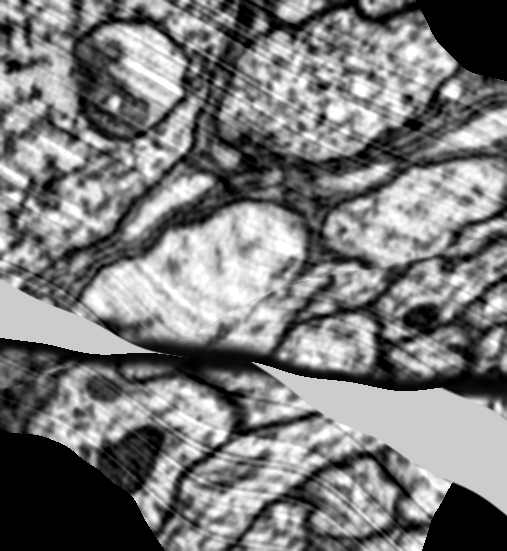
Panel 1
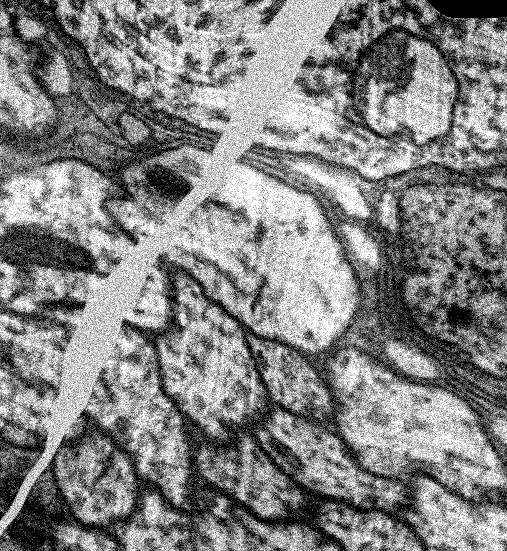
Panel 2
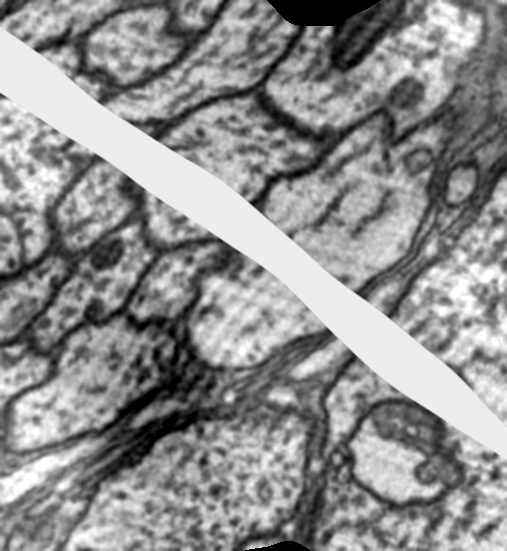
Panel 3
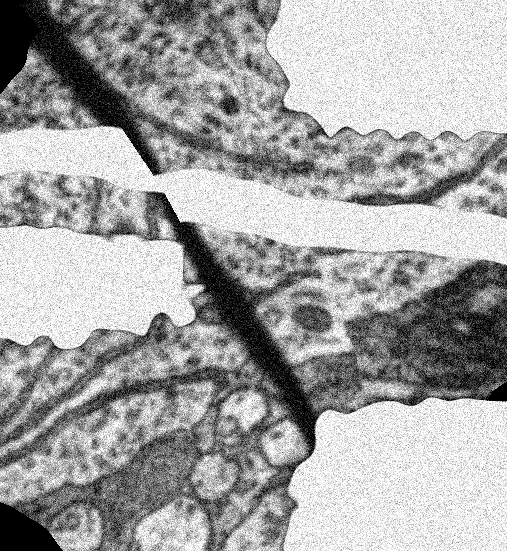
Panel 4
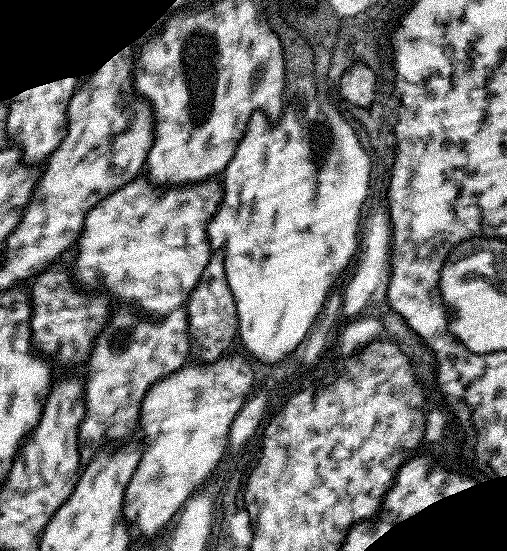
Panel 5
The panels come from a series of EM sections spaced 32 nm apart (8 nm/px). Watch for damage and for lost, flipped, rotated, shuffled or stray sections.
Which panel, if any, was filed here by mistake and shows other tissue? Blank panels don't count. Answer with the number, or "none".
4

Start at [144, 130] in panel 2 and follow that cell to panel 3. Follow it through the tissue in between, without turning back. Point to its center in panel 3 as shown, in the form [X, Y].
[461, 183]

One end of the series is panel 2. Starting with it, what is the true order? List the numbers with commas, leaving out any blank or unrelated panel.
2, 5, 1, 3

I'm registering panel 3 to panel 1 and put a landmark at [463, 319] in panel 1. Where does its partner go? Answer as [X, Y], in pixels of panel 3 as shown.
[66, 263]

